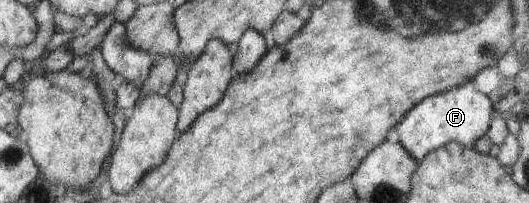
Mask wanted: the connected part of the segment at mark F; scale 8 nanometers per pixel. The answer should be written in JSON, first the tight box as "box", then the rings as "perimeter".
{"box":[398,81,492,160],"perimeter":[[[470,81],[450,89],[450,92],[428,97],[426,101],[418,103],[418,109],[414,109],[414,113],[410,113],[402,125],[398,125],[399,143],[418,160],[450,143],[460,143],[468,149],[475,148],[476,141],[488,131],[492,121],[492,103],[488,95],[474,89]]]}

